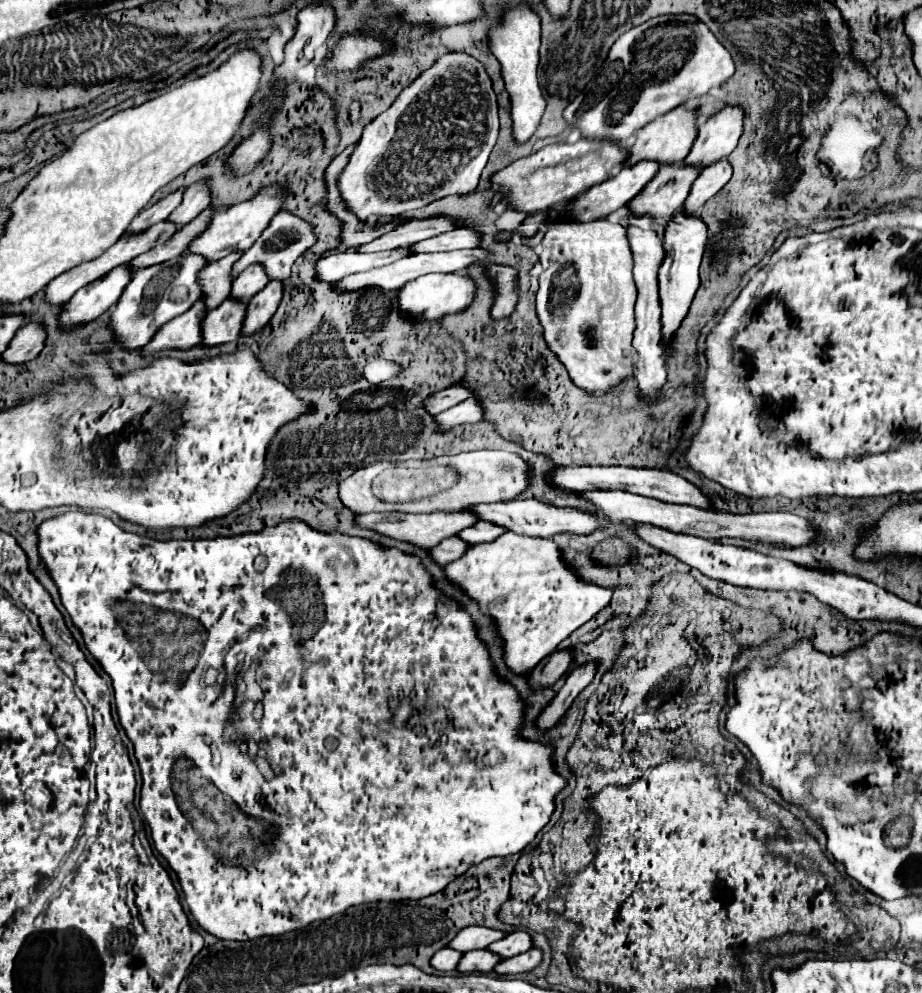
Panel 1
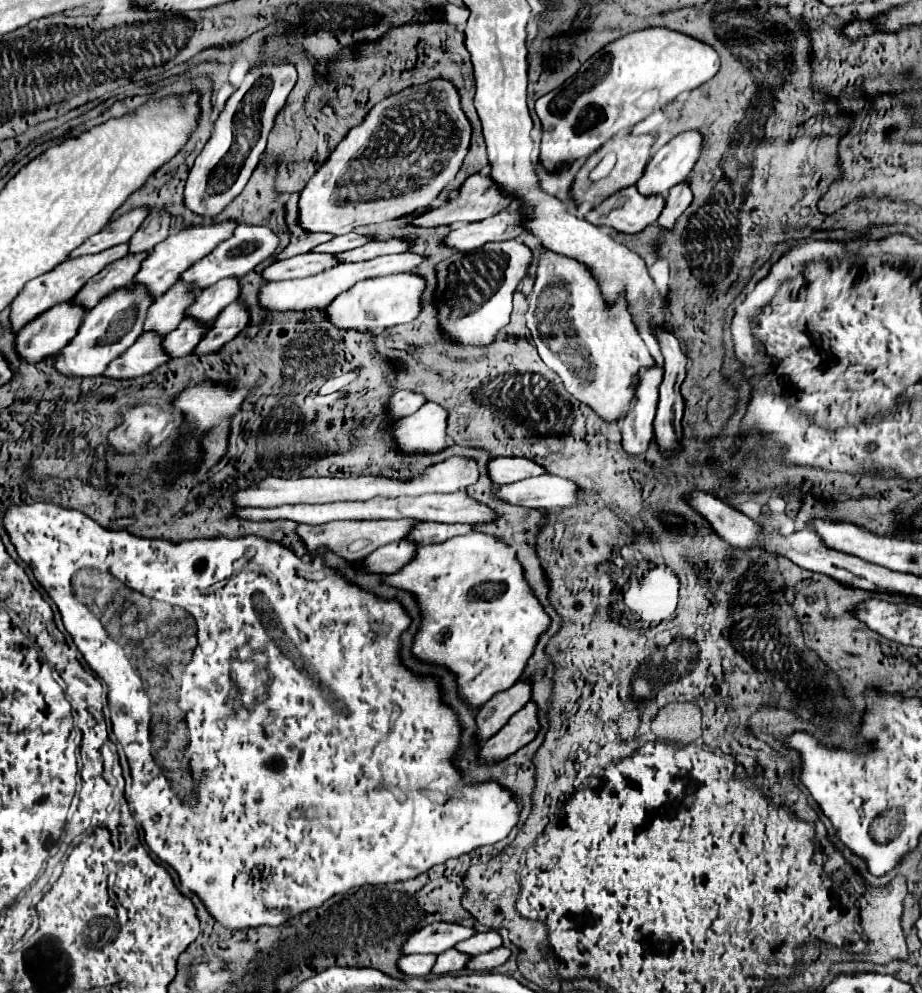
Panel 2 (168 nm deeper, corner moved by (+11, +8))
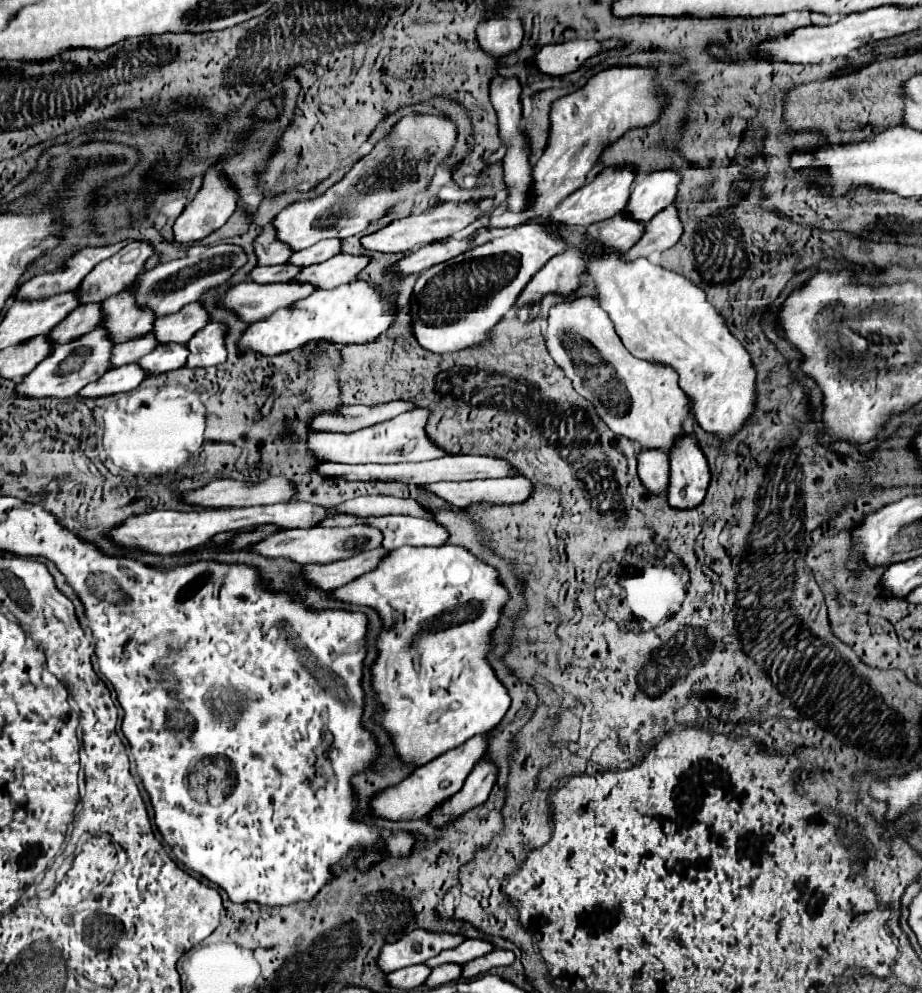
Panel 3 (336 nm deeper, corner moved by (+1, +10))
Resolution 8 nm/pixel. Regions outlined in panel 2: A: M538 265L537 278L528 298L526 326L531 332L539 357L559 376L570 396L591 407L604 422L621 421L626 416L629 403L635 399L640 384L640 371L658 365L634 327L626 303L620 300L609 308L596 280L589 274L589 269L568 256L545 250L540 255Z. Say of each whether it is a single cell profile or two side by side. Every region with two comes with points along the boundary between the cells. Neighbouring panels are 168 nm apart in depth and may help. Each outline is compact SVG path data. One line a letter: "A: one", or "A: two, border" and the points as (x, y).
A: one

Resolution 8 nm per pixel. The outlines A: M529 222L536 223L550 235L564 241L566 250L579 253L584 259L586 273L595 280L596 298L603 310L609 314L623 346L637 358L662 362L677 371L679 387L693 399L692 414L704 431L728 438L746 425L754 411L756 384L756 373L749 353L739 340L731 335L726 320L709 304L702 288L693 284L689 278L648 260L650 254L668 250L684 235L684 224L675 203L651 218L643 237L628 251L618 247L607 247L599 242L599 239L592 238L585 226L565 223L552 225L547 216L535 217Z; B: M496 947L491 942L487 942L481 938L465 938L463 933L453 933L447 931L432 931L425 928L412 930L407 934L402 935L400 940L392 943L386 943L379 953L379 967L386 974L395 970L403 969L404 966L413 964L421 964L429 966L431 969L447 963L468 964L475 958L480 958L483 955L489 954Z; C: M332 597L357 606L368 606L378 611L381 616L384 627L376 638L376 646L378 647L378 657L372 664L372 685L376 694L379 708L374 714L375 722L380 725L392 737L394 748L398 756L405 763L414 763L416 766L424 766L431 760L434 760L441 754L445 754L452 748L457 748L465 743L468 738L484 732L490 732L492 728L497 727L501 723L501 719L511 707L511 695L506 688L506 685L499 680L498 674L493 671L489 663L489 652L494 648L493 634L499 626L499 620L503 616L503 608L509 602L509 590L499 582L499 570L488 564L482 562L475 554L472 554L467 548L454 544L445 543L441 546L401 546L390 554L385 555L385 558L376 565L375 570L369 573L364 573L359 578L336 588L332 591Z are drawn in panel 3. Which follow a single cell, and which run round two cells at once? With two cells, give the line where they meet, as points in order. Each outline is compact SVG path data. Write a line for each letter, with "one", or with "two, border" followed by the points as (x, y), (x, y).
A: two, border (626, 251), (625, 256), (627, 258), (647, 257)
B: two, border (465, 938), (455, 947), (441, 950), (424, 963)
C: one

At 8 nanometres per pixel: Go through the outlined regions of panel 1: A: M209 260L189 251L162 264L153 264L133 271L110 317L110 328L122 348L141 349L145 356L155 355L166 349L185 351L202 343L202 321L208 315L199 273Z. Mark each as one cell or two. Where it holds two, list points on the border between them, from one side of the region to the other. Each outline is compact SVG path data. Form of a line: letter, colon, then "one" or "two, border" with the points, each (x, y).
A: two, border (202, 296), (187, 309), (166, 321), (142, 349)

